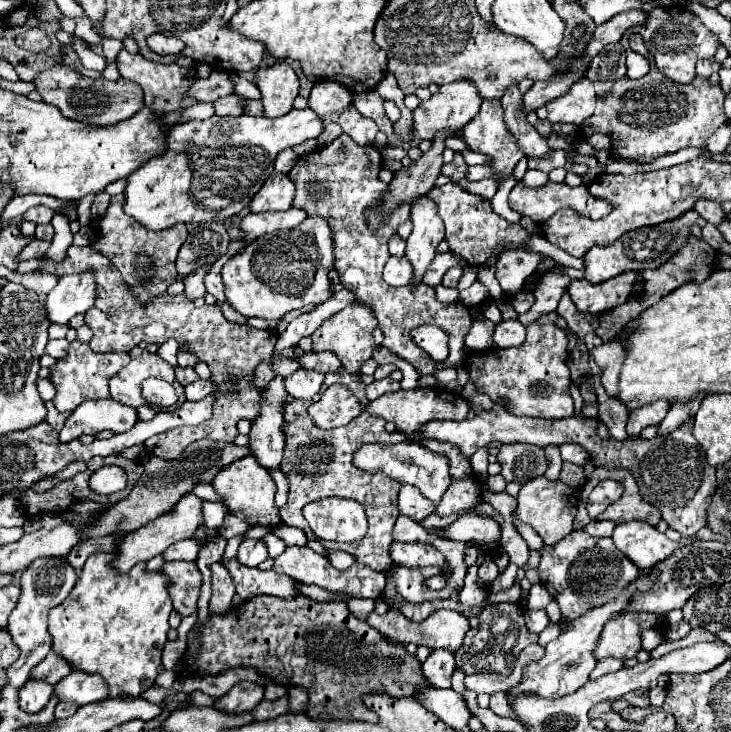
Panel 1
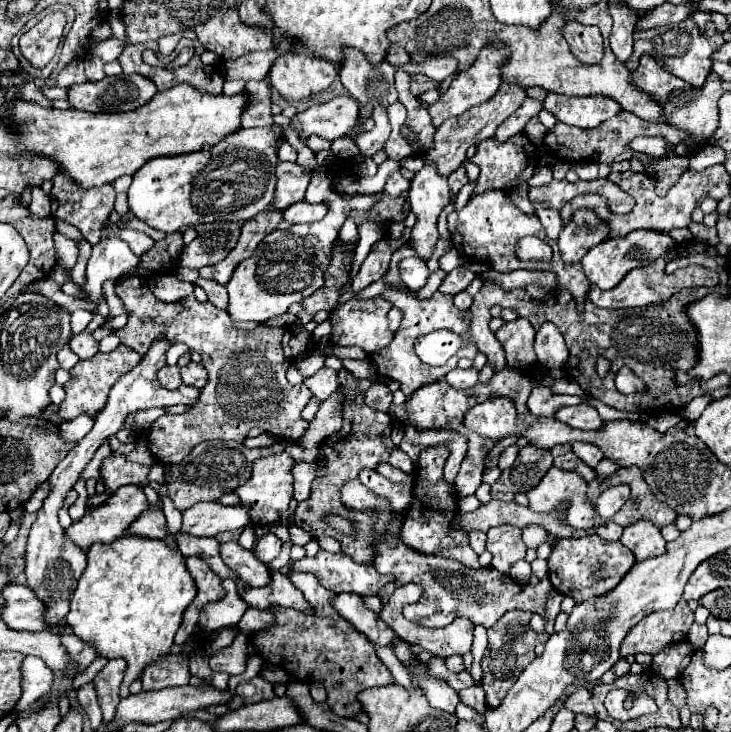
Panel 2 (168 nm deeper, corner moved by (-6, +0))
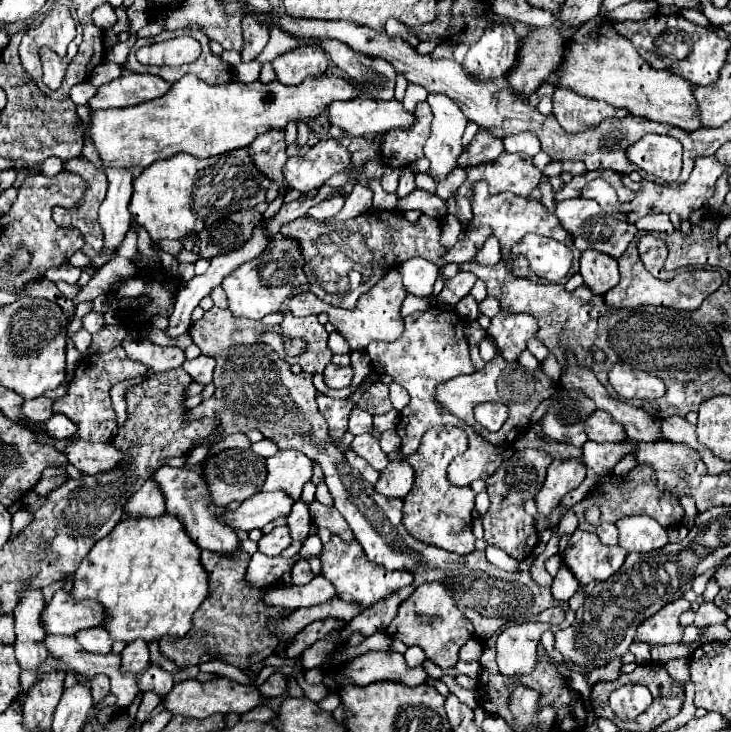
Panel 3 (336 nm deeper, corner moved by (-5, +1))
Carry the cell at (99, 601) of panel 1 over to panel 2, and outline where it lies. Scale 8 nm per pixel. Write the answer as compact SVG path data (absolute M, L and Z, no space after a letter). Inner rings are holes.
M122 536L110 544L90 546L86 556L88 566L82 578L78 580L76 592L70 602L70 612L66 616L66 624L70 626L72 634L76 634L82 642L96 648L98 656L104 656L108 660L126 660L126 674L120 688L120 696L126 698L130 694L130 684L142 676L144 668L170 654L176 630L182 622L182 614L196 596L196 586L184 566L184 556L180 552L172 552L164 544L164 540Z

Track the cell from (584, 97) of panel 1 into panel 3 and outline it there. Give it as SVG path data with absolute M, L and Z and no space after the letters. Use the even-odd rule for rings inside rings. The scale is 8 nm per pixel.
M557 87L553 93L553 113L567 131L585 131L607 117L625 117L627 109L615 109L605 101L581 97L567 87Z

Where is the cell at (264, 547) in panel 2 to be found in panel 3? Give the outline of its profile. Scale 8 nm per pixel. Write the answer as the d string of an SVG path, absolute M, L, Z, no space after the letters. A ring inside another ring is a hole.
M275 527L271 533L263 535L259 541L259 551L265 555L279 555L283 549L287 549L291 545L291 535L289 535L289 527Z

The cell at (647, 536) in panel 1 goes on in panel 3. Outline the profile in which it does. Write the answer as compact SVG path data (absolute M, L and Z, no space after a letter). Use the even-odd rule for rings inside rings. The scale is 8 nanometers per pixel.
M623 517L615 525L619 529L619 545L627 551L655 551L669 543L667 529L653 517Z

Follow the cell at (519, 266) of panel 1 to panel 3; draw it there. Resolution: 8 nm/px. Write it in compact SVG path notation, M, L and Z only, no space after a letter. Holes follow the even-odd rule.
M583 197L555 201L555 215L561 221L561 225L569 233L575 235L575 247L579 251L585 251L585 249L593 247L599 253L605 253L613 259L619 259L625 253L627 245L631 243L631 239L637 233L637 227L633 223L625 223L625 221L615 219L613 215L605 215L605 211L601 211L597 201L589 201L589 199L583 199Z

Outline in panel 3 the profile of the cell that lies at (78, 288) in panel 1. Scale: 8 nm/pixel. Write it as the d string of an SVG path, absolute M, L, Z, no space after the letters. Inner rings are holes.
M105 167L105 175L109 191L99 207L99 223L105 231L105 251L101 251L101 255L111 255L129 231L131 215L127 205L133 195L133 173L123 167Z

